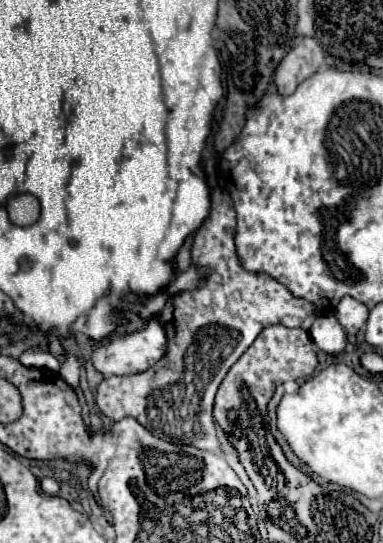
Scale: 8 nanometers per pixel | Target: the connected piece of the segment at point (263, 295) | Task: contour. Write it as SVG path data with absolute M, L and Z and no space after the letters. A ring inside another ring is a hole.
M214 189L212 191L212 211L210 217L202 223L194 237L192 245L192 265L198 269L200 275L204 275L196 289L192 291L180 291L172 295L166 301L166 307L160 311L160 323L168 337L168 349L164 357L150 369L134 375L106 377L96 391L96 403L100 411L110 419L118 421L126 415L140 421L152 435L180 443L180 445L194 445L198 449L206 451L218 451L218 439L216 439L216 425L212 421L212 405L214 395L228 373L228 369L238 361L238 357L254 343L254 339L260 335L262 329L270 325L284 325L284 327L304 327L310 329L314 315L308 311L308 307L314 307L312 303L294 297L282 283L278 283L274 277L266 273L252 273L242 267L242 261L236 253L236 213L232 199L228 191Z

